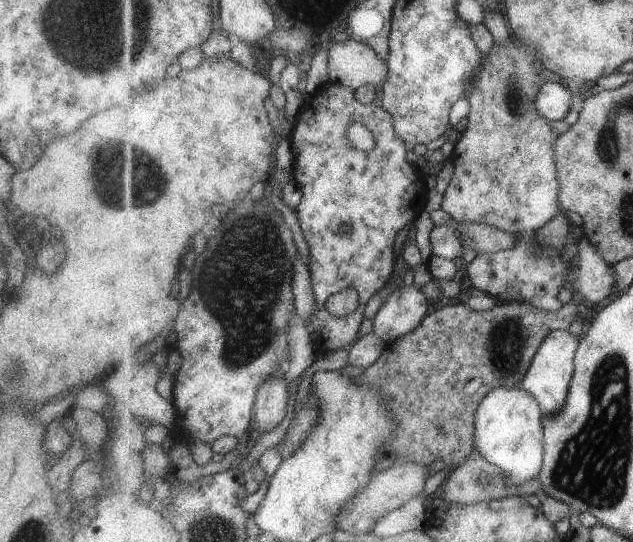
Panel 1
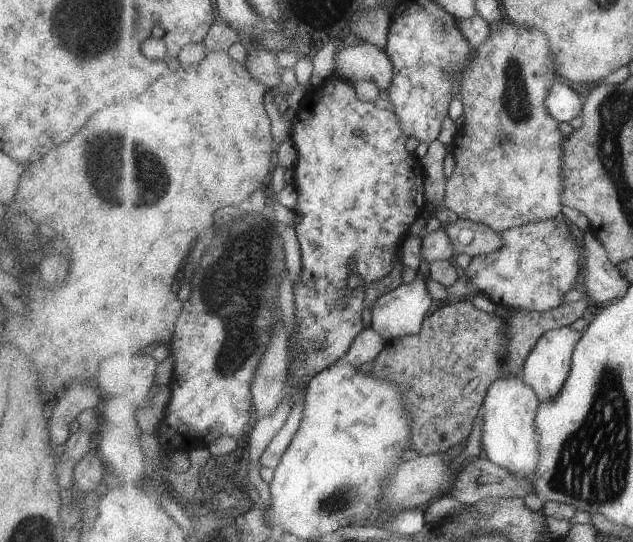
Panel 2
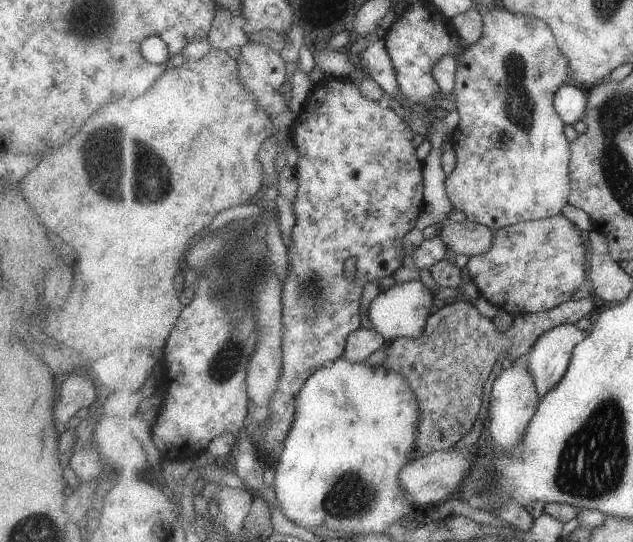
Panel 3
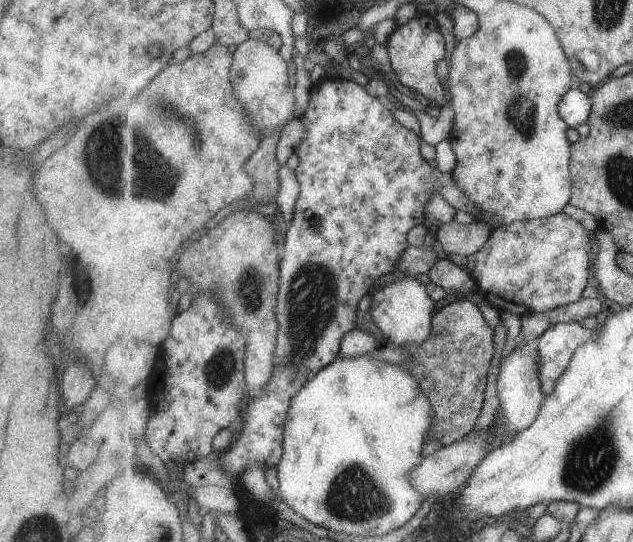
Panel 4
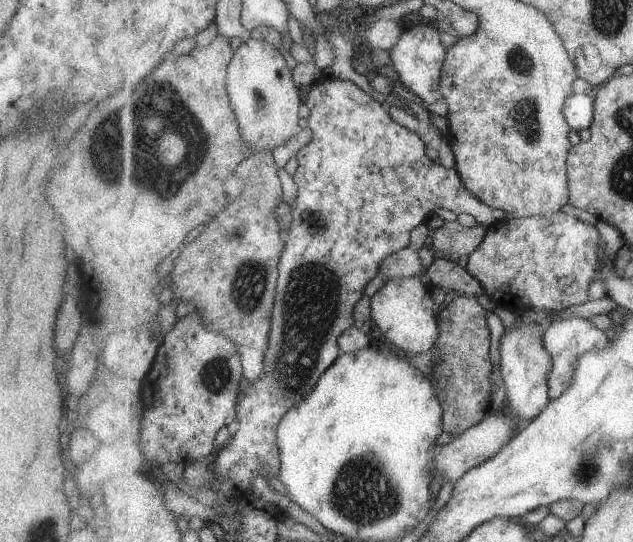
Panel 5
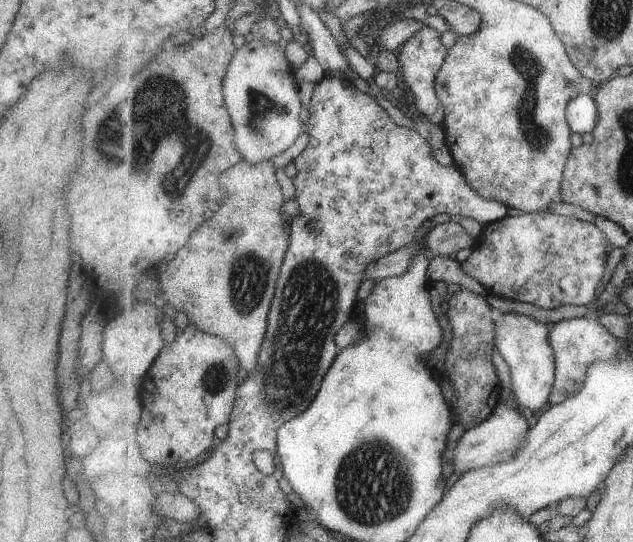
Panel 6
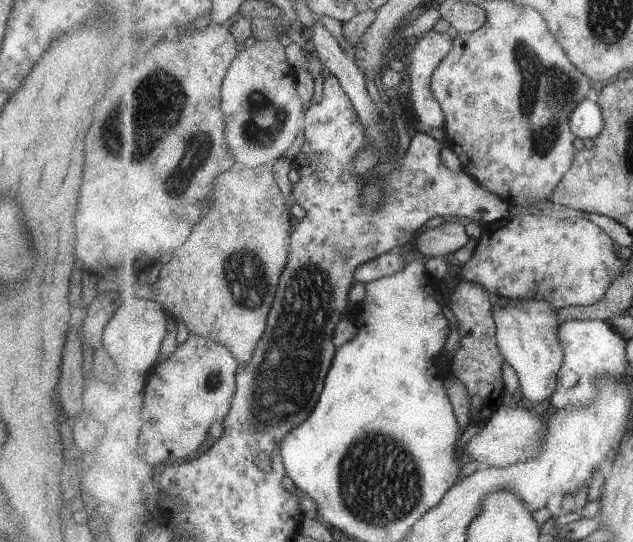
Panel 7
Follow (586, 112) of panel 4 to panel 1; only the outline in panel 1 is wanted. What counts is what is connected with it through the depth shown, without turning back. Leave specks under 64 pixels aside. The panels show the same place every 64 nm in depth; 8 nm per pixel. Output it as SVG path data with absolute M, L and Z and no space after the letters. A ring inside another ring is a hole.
M545 80L539 96L537 96L537 108L547 120L563 120L572 106L571 92L556 81Z

